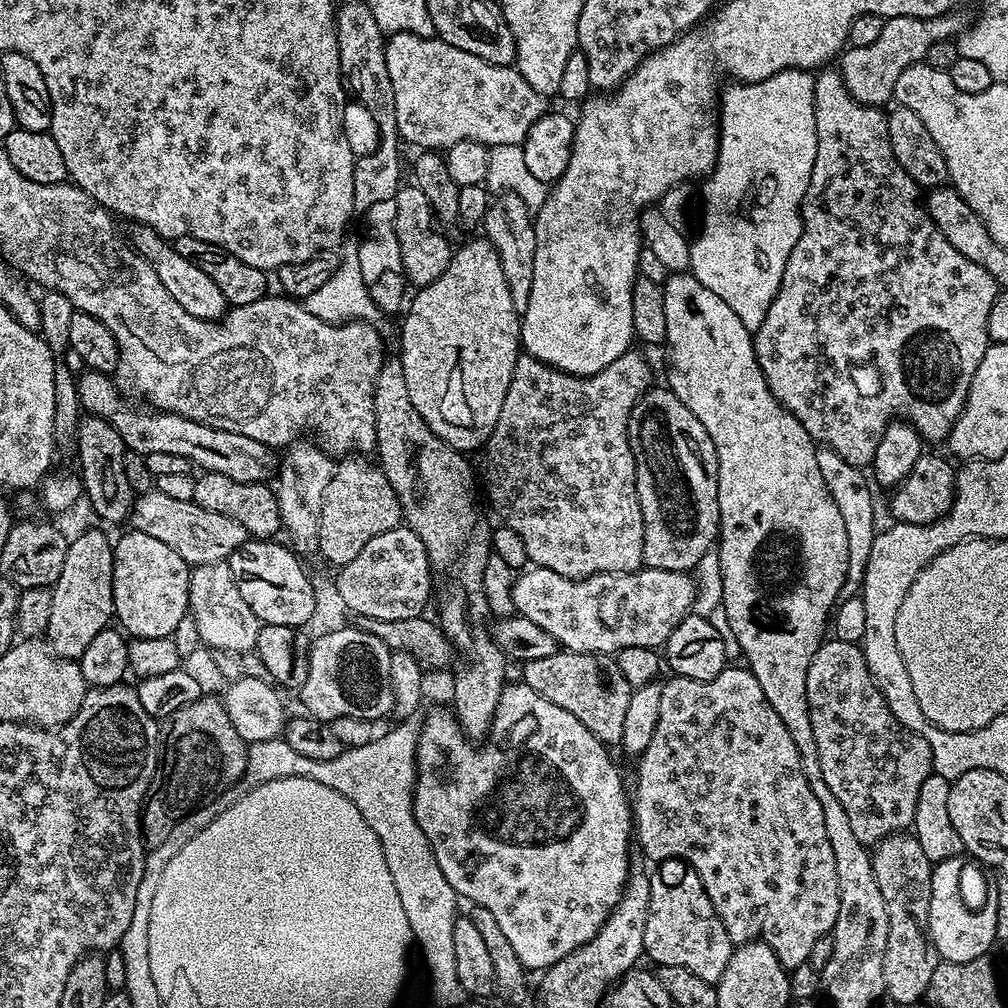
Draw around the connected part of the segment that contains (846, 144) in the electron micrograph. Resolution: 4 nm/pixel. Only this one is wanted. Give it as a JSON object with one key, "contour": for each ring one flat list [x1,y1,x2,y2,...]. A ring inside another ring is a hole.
{"contour":[[828,66,817,71,815,78,818,154,814,158,814,170,810,174,802,205,804,229,798,242,790,250,790,258,786,258,782,282,778,286,776,297,770,302,770,310,766,310,766,318,762,318,762,326,755,329,752,345,758,366,776,401,790,414,794,414,798,422,802,422,806,434,810,434,817,445,834,450,839,456,846,458,850,466,864,470,871,465,874,450,878,450,878,442,884,437,885,430,897,418,911,424,921,441,947,441,956,419,964,409,974,370,978,370,978,362,982,362,982,354,986,354,990,343,986,318,990,314,998,285,993,276,986,274,986,270,978,266,978,262,970,262,966,254,958,254,958,250,954,250,954,246,946,242,946,234,942,234,942,230,934,226,927,207,921,201,920,204,916,201,918,186,910,178,910,174,906,174,906,170,898,166,898,158,894,158,894,150,890,150,887,115,880,108,867,108,865,104,857,102,850,90,846,90,844,79,835,67]]}

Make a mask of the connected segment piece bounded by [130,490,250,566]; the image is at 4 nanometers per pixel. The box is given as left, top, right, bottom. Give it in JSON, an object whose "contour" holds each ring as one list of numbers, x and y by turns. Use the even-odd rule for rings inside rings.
{"contour":[[155,490,139,493,135,497,131,522,135,531,145,532,152,538,158,538,160,542,166,542,190,566,227,561,228,556,234,554,234,550,250,538,247,530,238,526,234,518,226,518,226,514,206,510,198,506,195,500,182,502,178,498,170,498,170,494]]}

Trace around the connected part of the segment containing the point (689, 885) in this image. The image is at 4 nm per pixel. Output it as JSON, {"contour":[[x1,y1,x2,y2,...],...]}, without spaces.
{"contour":[[661,860,655,865,650,882,650,910,646,918,646,934,644,935,644,951,647,959,652,959,656,966,686,966,698,978,709,982,720,979,727,966,734,941,728,937,726,926,722,926,722,918,714,910,714,902,710,902,710,894,706,894,706,886,702,886,702,878,684,860]]}

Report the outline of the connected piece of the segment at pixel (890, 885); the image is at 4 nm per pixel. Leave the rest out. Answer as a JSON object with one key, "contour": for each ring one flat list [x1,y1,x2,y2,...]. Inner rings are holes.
{"contour":[[897,834,888,836,875,845,871,853,874,866,874,878,878,878,878,890,882,890,882,898,886,906,888,919,888,937,884,951,884,990,887,999,896,1004,912,1004,915,1000,923,1001,928,991,930,978,934,978,934,970,942,962,936,953,936,947,928,939,928,911,930,910,930,882,932,881,933,863,918,846,915,835]]}

